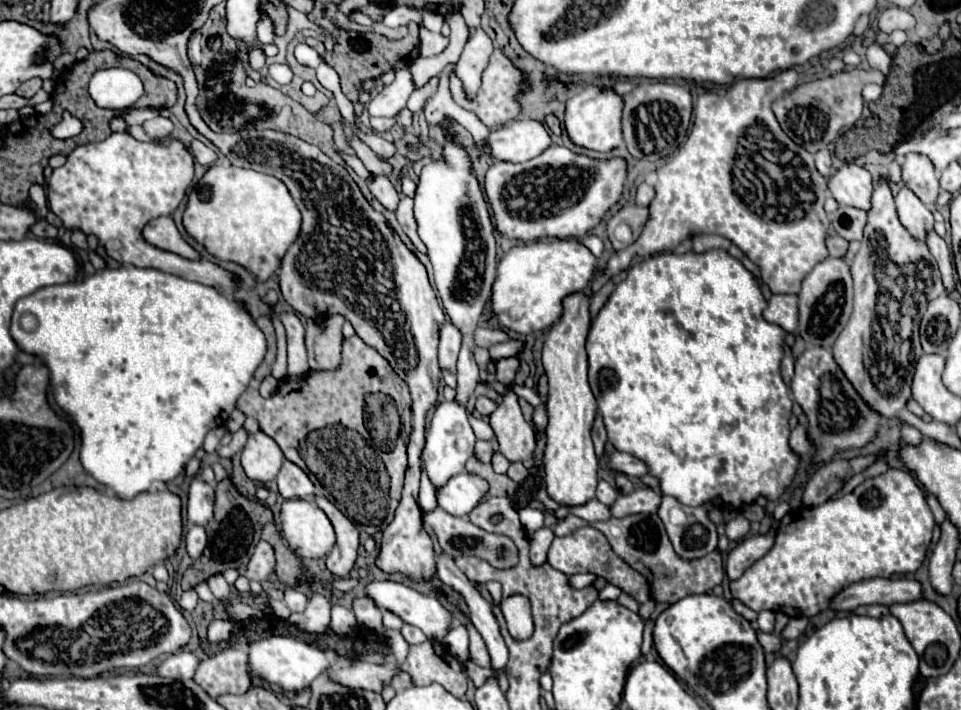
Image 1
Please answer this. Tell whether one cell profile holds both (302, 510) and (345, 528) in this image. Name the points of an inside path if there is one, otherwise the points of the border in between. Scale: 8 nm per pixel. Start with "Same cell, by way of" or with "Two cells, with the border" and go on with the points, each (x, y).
Two cells, with the border (312, 499), (325, 512), (328, 520), (333, 524), (336, 533), (335, 546), (325, 559)

